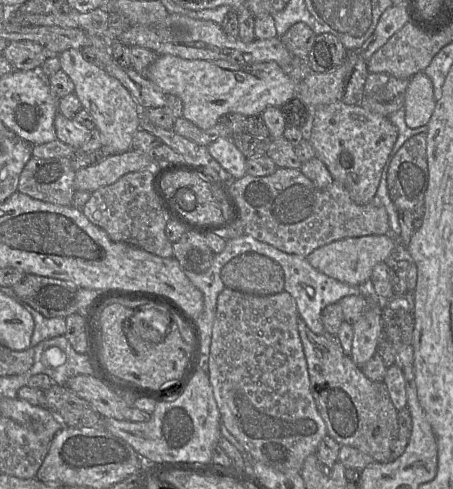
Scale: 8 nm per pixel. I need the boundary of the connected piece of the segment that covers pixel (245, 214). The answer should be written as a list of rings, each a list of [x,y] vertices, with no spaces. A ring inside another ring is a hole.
[[[277,168],[273,174],[263,177],[246,174],[240,179],[232,180],[228,189],[238,208],[238,225],[241,223],[244,234],[270,244],[288,254],[307,257],[317,248],[336,240],[385,235],[390,230],[388,212],[377,196],[367,204],[356,204],[340,182],[334,180],[328,188],[320,189],[300,169]]]

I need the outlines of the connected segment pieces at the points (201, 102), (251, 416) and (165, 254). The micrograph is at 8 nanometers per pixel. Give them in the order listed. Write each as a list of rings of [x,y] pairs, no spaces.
[[[171,54],[160,55],[149,67],[147,78],[166,95],[178,96],[183,103],[182,117],[202,130],[212,128],[226,114],[249,117],[262,115],[268,107],[281,108],[296,97],[298,84],[273,61],[240,65],[226,60],[188,60]]]
[[[225,287],[217,298],[215,320],[212,329],[212,339],[209,355],[209,380],[219,408],[221,422],[229,432],[243,445],[253,460],[259,461],[284,473],[300,472],[305,459],[317,452],[319,443],[328,435],[324,420],[316,407],[310,390],[310,379],[303,345],[298,331],[300,315],[295,299],[287,292],[269,296],[257,296]]]
[[[152,168],[127,173],[115,183],[92,192],[81,210],[113,240],[134,245],[163,258],[171,258],[174,257],[173,243],[165,233],[169,218],[151,187],[152,176]]]

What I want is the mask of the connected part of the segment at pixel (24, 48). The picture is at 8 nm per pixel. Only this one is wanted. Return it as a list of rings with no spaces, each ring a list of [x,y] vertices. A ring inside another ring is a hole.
[[[29,40],[9,42],[2,55],[12,64],[14,70],[39,70],[49,58],[43,46]]]

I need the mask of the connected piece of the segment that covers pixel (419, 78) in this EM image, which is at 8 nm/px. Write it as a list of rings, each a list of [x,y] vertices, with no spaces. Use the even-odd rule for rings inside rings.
[[[424,72],[412,76],[405,93],[403,106],[406,125],[411,129],[427,125],[436,102],[430,78]]]

